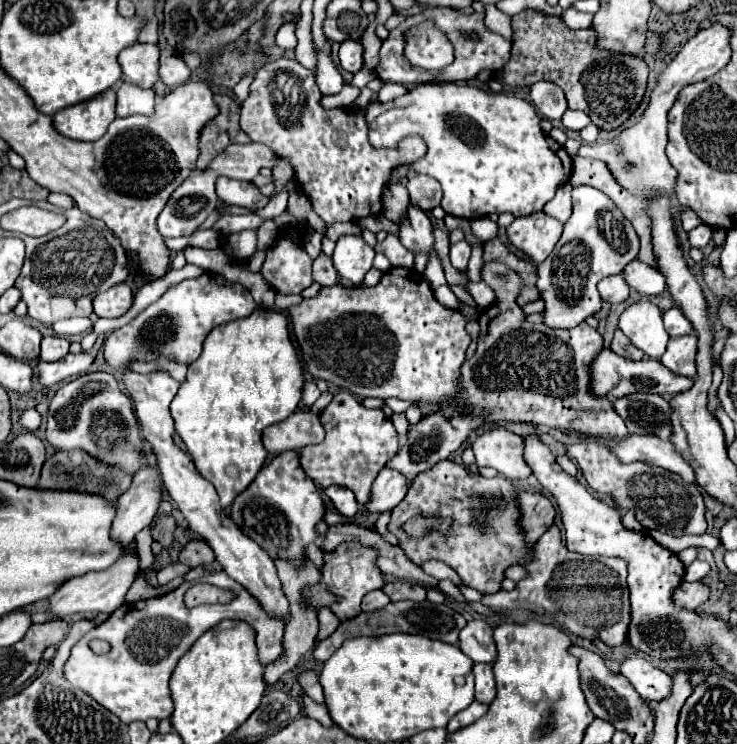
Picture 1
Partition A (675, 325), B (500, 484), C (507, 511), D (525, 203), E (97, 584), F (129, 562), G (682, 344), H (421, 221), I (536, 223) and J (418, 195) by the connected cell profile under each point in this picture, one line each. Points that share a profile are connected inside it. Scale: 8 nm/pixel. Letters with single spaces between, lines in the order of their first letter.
A
B C
D
E F
G
H
I
J

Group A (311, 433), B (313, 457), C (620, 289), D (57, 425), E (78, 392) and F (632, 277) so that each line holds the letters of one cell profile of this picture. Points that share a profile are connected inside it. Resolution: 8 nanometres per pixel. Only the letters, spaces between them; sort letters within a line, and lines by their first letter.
A
B
C
D E
F

